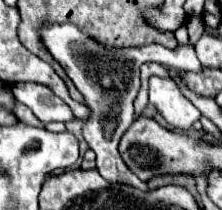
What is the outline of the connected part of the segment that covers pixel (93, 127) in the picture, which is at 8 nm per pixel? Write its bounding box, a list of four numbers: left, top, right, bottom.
[43,23,203,191]

